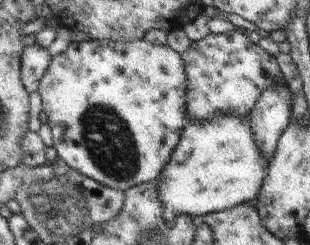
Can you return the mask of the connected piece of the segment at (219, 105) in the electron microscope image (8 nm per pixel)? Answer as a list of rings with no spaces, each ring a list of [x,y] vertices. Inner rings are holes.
[[[228,32],[227,34],[210,34],[204,40],[192,42],[191,47],[181,54],[188,76],[188,113],[189,117],[198,120],[214,120],[220,114],[236,114],[236,116],[250,115],[256,108],[260,96],[283,82],[283,71],[280,70],[276,58],[266,52],[257,43],[254,44],[242,32]]]

